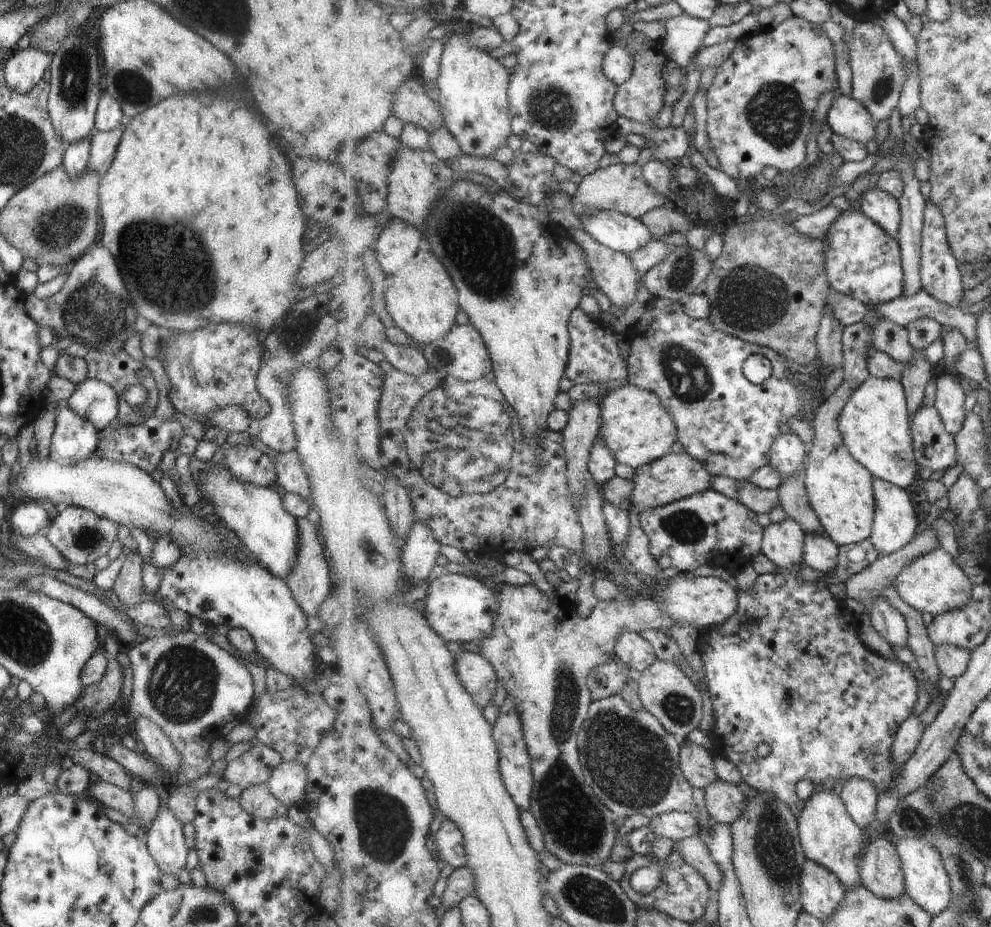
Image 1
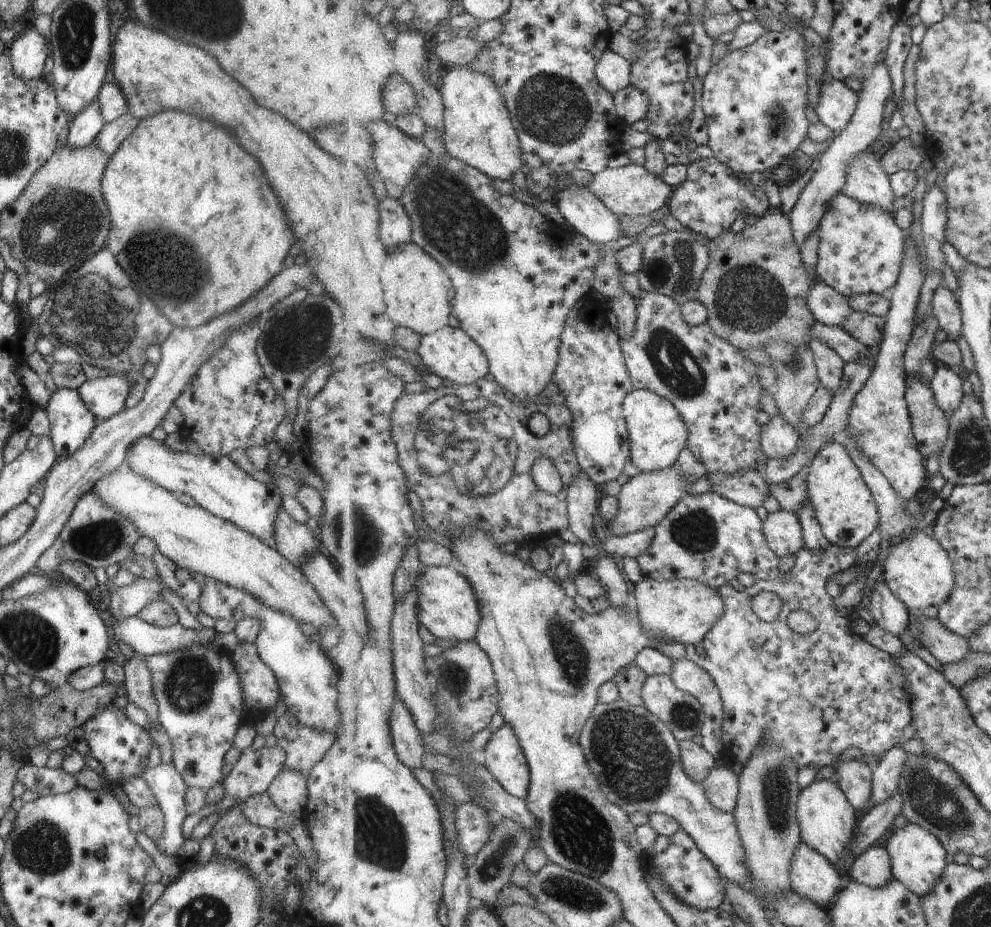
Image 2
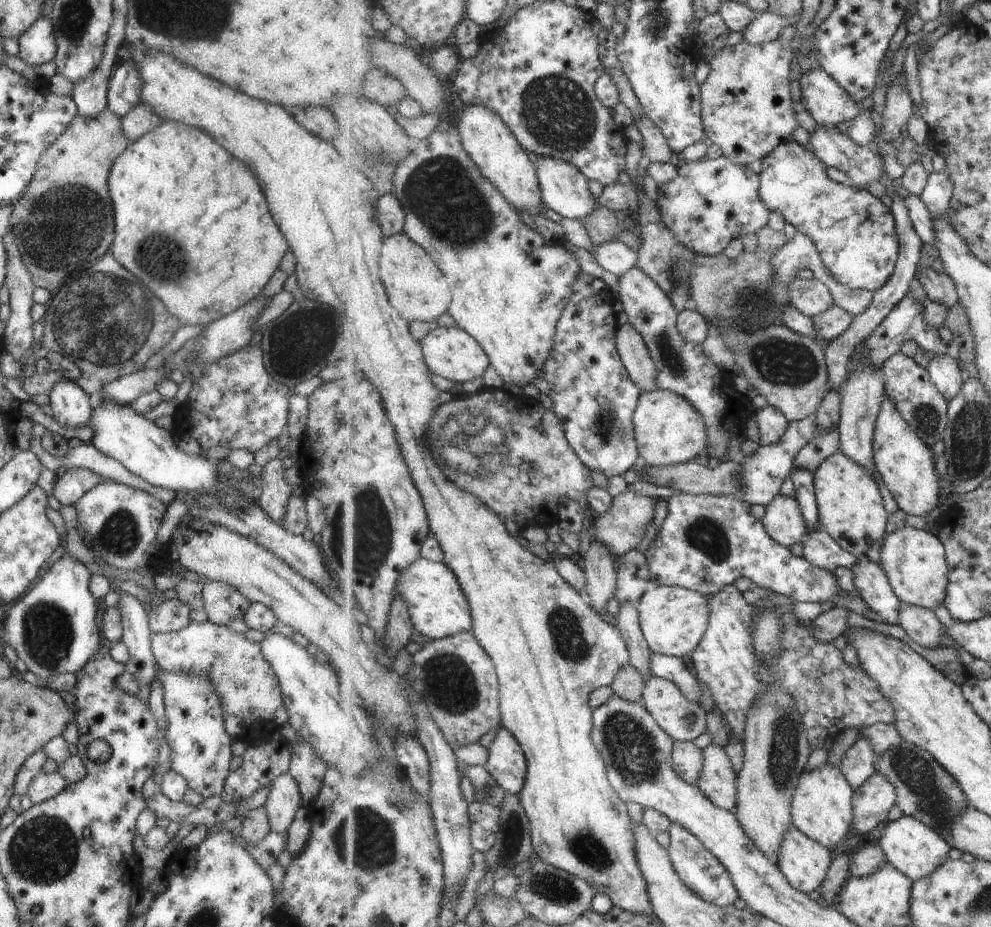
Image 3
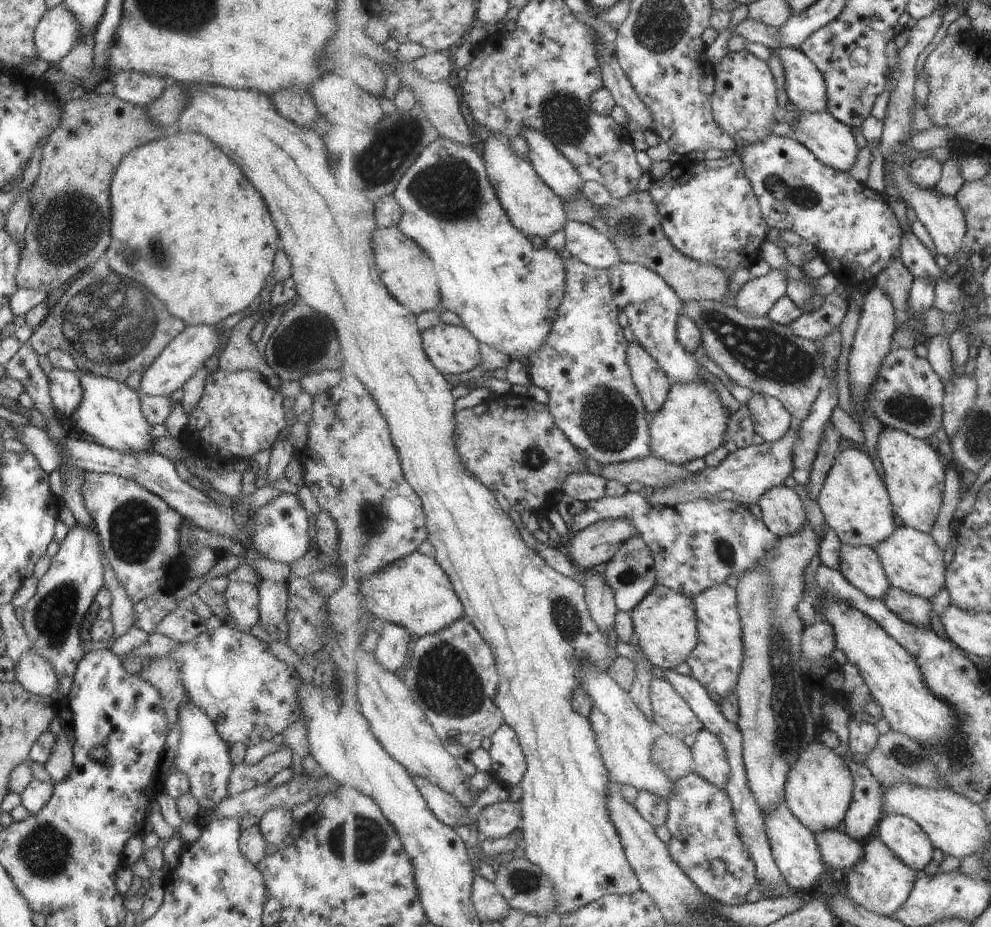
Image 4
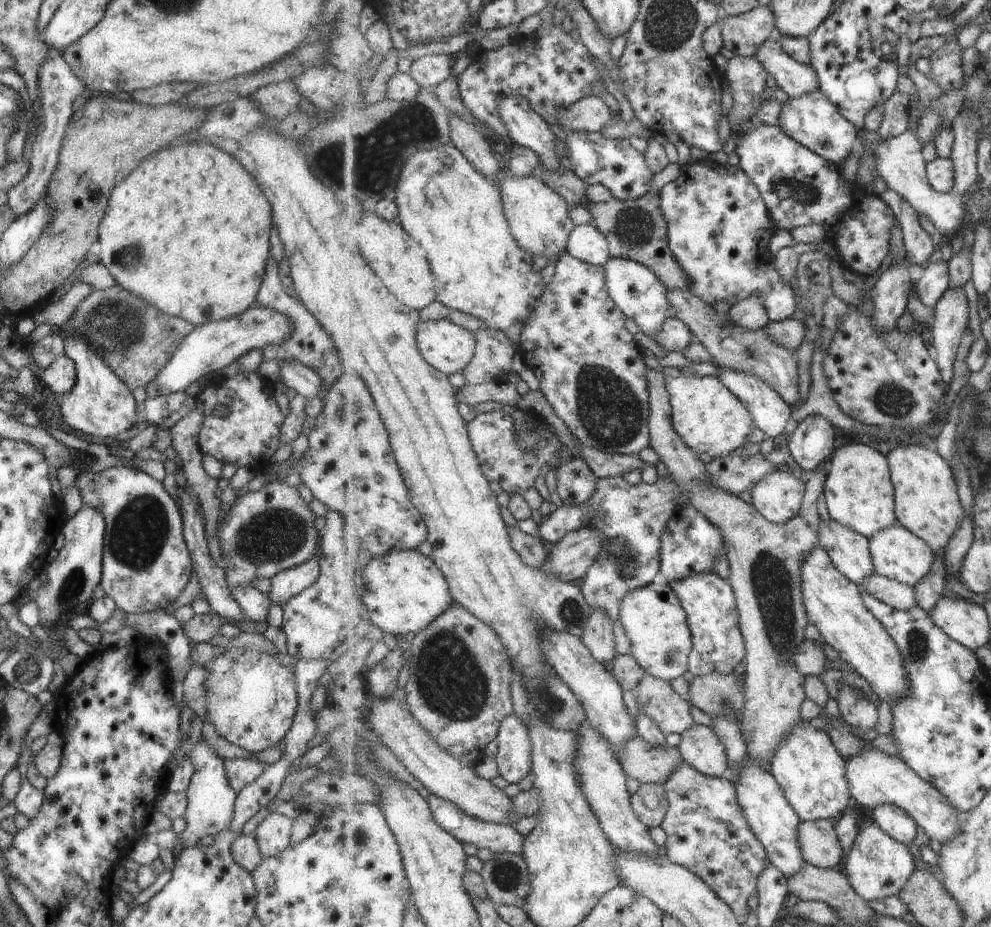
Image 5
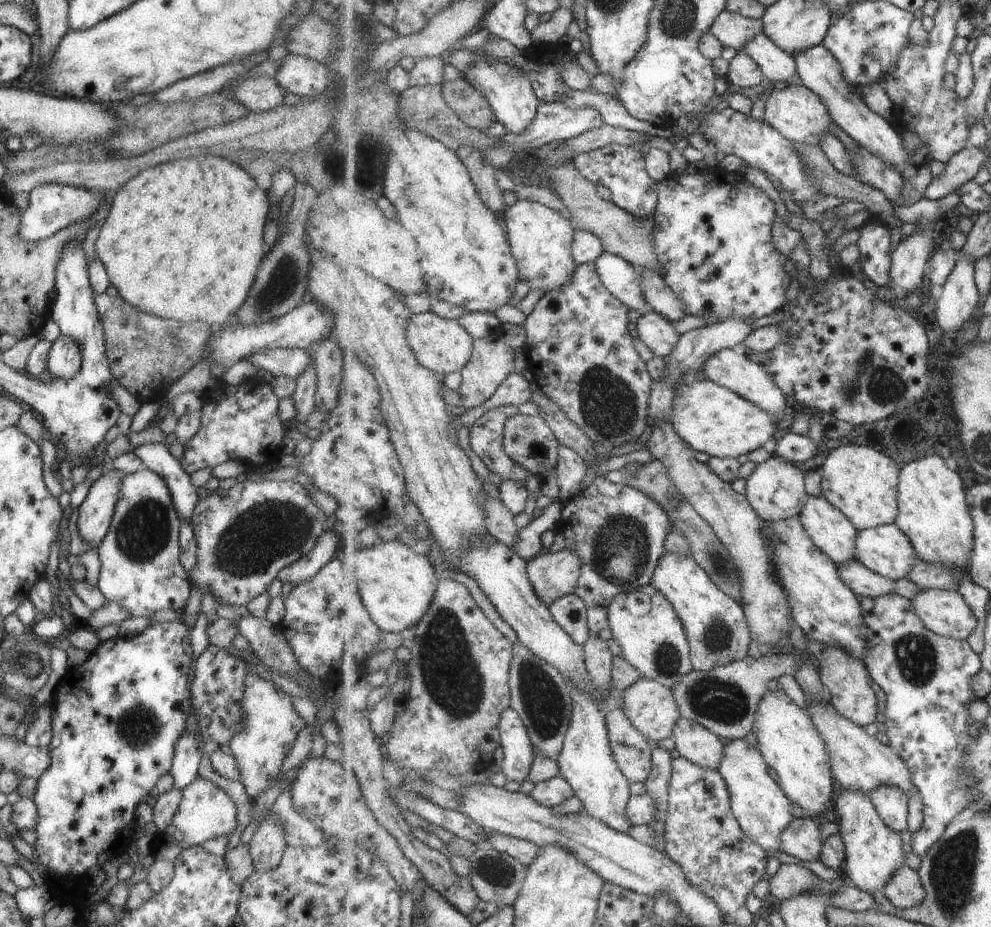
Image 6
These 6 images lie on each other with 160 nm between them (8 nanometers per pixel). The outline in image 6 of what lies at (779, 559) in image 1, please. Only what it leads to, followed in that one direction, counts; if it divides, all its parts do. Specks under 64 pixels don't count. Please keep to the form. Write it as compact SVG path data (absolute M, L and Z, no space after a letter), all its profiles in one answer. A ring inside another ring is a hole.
M771 456L756 465L755 470L746 478L745 496L755 512L767 522L782 521L799 517L808 497L805 472L783 457Z

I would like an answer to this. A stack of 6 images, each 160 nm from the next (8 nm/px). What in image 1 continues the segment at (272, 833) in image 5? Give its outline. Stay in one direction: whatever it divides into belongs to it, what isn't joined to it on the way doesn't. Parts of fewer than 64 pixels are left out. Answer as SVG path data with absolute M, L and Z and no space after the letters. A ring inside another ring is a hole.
M281 761L266 780L270 793L286 807L301 806L305 792L306 770L304 765L295 761Z

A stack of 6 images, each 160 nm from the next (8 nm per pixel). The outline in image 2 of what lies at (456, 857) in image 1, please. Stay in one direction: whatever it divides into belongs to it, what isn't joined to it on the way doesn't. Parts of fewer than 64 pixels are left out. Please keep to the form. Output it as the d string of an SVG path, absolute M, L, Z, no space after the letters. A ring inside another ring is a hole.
M475 803L456 804L458 843L465 856L479 854L490 841L492 820Z

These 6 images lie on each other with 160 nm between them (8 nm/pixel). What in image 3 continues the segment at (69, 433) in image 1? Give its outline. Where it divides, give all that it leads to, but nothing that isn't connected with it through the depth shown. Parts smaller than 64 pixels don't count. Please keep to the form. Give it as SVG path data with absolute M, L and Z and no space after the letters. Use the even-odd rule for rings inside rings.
M61 377L47 394L55 422L69 428L82 428L88 424L93 399L75 381Z

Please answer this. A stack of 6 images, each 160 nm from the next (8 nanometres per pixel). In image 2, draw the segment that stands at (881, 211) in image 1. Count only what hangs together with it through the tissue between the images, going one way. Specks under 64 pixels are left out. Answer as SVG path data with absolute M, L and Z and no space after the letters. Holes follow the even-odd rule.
M861 151L848 166L843 194L862 203L883 207L894 216L901 210L895 210L893 206L897 196L890 175L882 165L882 158L874 152Z

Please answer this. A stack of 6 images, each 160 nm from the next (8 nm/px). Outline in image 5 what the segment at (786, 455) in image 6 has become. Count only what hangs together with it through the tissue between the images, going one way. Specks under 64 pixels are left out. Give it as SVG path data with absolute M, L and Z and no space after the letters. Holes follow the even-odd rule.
M821 415L807 417L789 435L787 447L798 467L813 471L834 454L835 428Z

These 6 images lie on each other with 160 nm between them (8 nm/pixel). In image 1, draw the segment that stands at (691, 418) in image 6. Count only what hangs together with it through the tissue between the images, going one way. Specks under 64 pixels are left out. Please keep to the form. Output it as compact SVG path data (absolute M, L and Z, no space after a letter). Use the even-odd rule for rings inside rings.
M627 382L601 399L600 436L621 464L638 469L666 457L678 441L678 426L658 394Z

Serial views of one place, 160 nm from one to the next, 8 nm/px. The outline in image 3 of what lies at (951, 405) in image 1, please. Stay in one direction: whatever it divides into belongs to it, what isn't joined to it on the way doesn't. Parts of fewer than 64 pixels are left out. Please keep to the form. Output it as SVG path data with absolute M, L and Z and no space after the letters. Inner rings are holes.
M949 354L934 355L931 357L928 371L931 380L938 387L939 392L945 396L947 402L951 402L963 389L965 380L963 380L959 358L955 359Z

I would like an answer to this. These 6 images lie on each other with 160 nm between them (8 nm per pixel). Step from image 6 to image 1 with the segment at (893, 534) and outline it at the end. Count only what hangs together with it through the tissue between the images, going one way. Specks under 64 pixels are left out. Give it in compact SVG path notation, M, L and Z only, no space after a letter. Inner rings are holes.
M942 547L921 553L896 576L899 594L917 610L937 616L963 606L972 597L972 582L965 571Z

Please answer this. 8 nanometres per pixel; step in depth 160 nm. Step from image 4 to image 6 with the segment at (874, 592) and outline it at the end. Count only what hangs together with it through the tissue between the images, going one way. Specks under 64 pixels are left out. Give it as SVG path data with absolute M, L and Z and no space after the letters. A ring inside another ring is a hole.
M809 495L801 518L814 543L835 564L856 558L856 538L860 531L828 498Z

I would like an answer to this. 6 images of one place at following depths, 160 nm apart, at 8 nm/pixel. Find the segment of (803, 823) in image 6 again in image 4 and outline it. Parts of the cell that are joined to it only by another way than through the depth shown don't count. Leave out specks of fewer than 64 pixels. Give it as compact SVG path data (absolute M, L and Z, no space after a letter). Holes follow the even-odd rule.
M823 830L814 834L825 865L837 871L848 871L863 860L864 842L853 839L841 830Z

